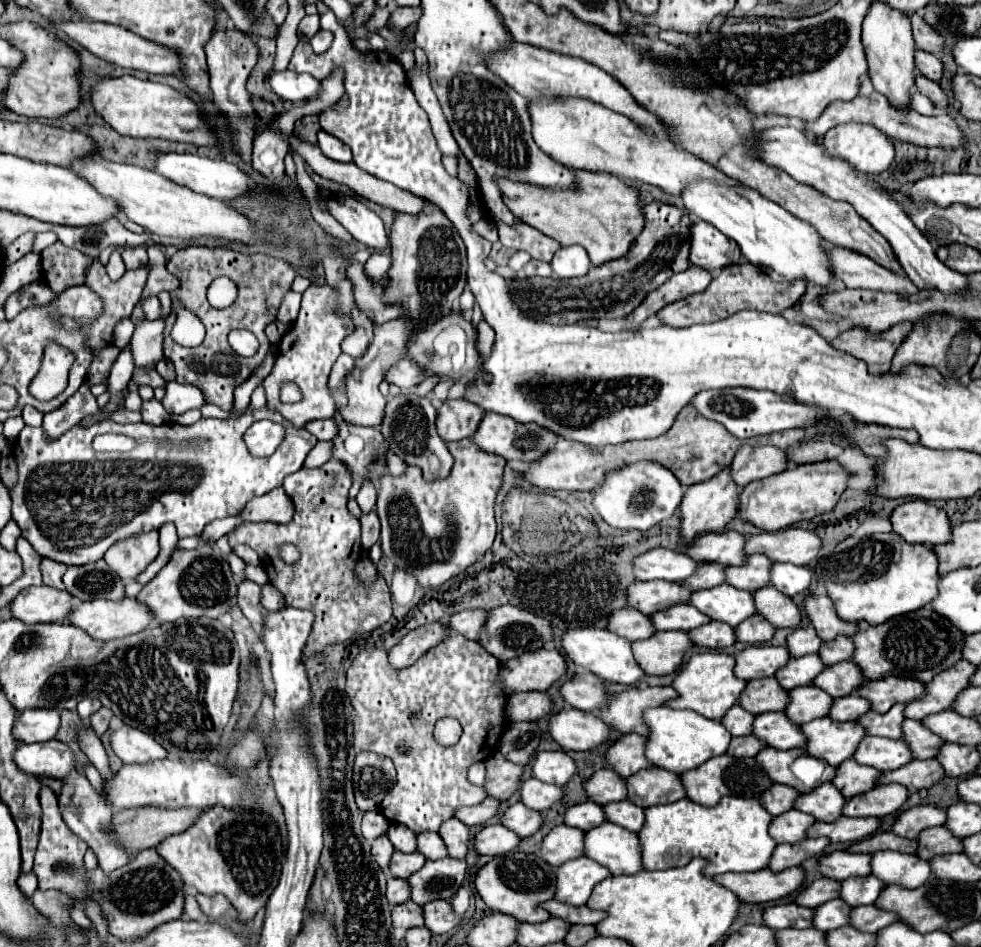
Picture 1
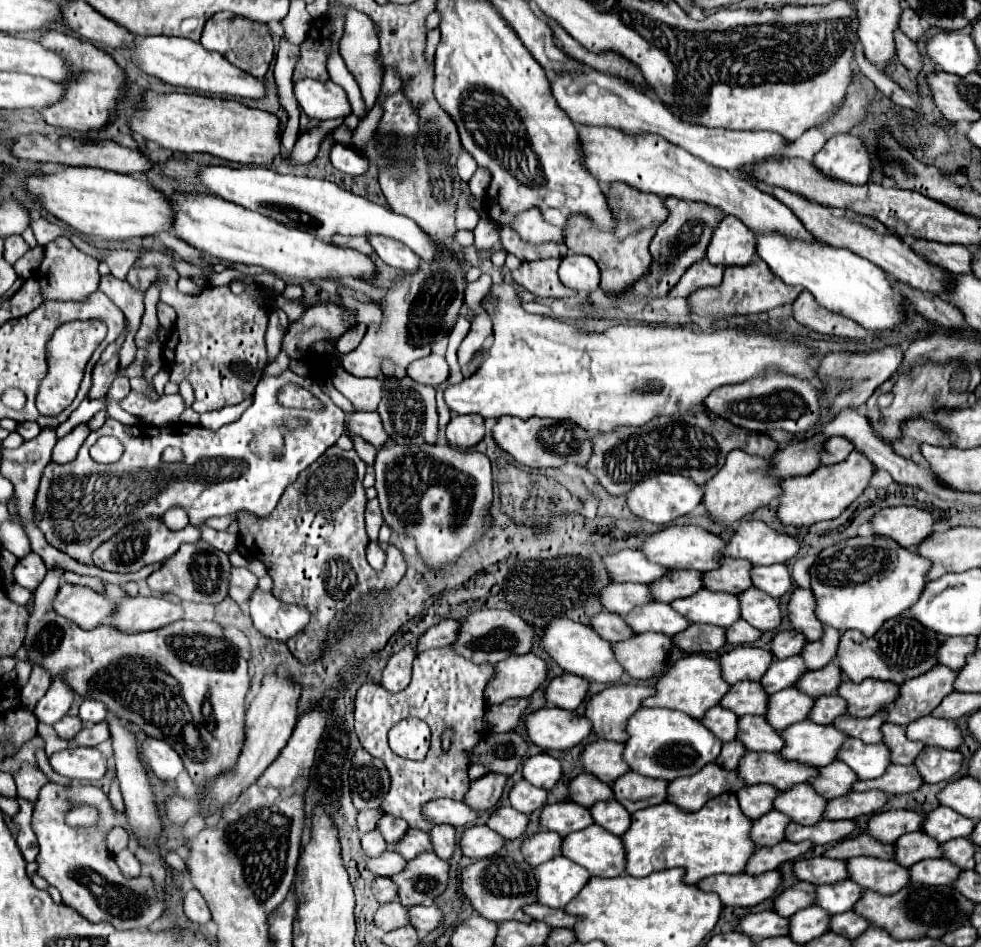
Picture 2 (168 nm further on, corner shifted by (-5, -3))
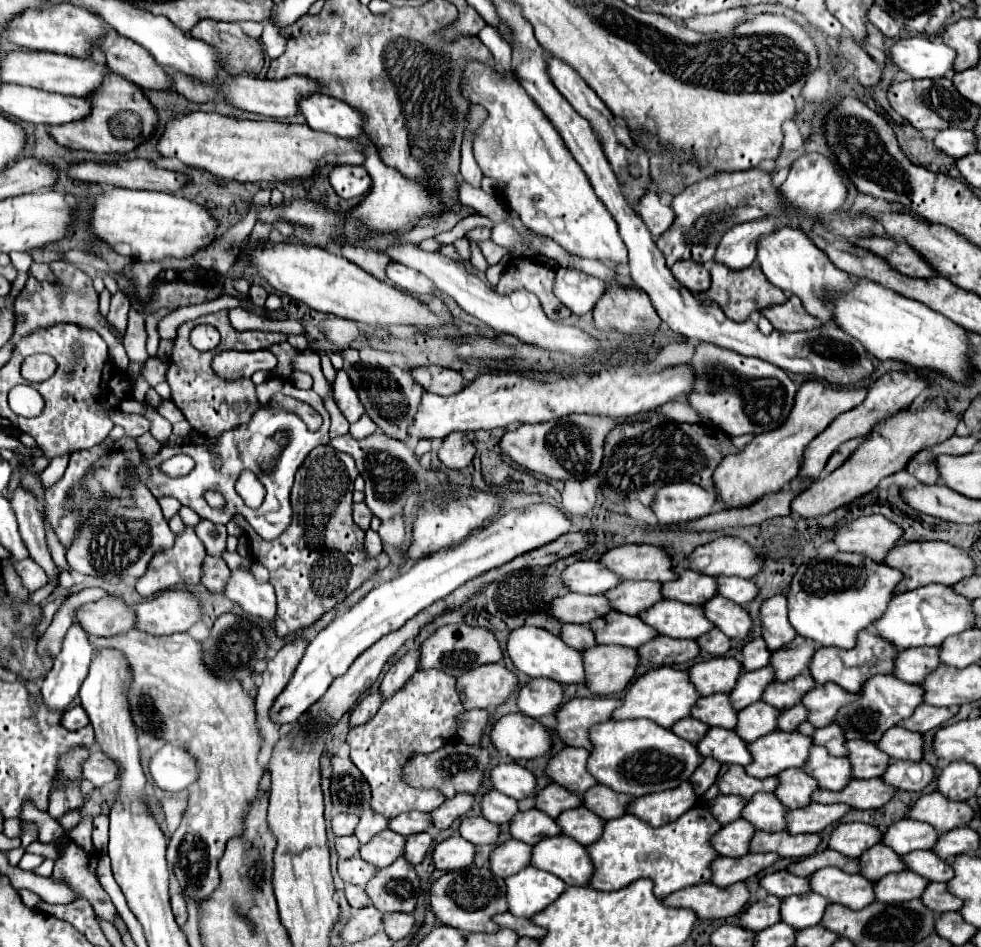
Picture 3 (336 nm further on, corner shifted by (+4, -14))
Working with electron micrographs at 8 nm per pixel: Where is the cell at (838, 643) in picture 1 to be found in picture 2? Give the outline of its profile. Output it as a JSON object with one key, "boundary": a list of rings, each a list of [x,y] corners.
{"boundary":[[[825,627],[823,637],[819,641],[807,643],[803,653],[801,653],[801,657],[807,663],[807,667],[821,669],[827,663],[835,661],[835,651],[839,647],[839,639],[841,639],[841,631],[835,631],[833,627]]]}

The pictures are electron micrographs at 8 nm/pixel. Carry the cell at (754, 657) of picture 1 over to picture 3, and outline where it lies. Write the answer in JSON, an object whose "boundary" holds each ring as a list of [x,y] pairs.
{"boundary":[[[710,658],[696,662],[688,670],[688,678],[700,696],[710,696],[716,692],[730,692],[742,672],[742,664],[736,658]]]}

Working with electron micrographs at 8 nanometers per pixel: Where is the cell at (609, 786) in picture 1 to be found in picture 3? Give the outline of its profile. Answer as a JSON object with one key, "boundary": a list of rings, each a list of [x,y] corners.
{"boundary":[[[550,782],[544,790],[536,794],[536,808],[548,814],[550,818],[558,818],[560,812],[576,806],[582,806],[580,798],[554,782]]]}

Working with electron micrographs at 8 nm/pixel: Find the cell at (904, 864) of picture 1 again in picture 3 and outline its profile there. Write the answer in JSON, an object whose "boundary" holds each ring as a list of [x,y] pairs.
{"boundary":[[[822,868],[810,876],[810,890],[832,904],[860,910],[874,902],[872,882],[860,874],[846,874],[838,868]]]}

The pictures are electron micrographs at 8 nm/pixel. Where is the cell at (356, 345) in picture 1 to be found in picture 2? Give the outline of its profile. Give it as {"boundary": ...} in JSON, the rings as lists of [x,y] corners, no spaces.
{"boundary":[[[359,323],[357,327],[349,329],[345,335],[339,337],[339,341],[337,341],[337,351],[339,351],[339,353],[349,353],[349,351],[353,351],[353,349],[361,343],[365,331],[367,331],[367,325],[365,325],[365,323]]]}

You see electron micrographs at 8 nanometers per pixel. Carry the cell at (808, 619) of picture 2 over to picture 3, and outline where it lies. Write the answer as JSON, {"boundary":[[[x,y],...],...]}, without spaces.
{"boundary":[[[776,594],[762,602],[760,624],[762,624],[762,638],[770,652],[780,650],[792,642],[796,632],[788,622],[788,608],[784,594]]]}

